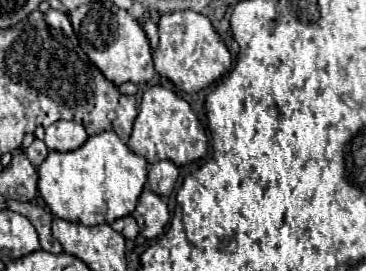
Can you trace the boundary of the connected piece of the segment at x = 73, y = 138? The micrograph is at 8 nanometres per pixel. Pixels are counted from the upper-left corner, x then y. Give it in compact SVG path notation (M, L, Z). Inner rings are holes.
M57 120L49 128L45 128L45 144L49 150L57 152L71 152L85 144L87 132L81 124L69 120Z

